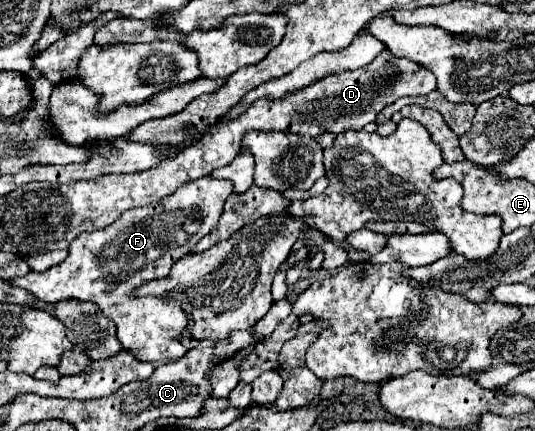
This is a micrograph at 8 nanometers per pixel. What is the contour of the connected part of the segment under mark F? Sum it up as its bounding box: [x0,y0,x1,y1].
[23,177,233,363]

